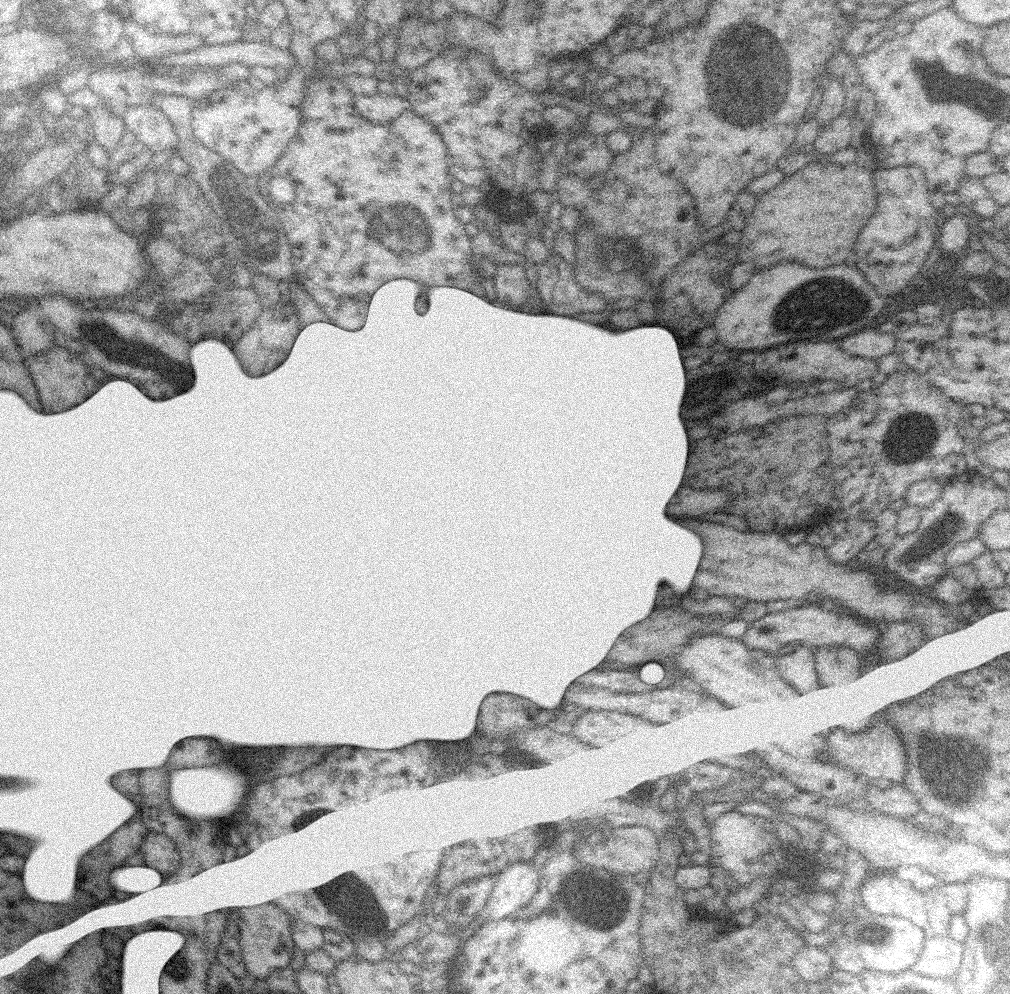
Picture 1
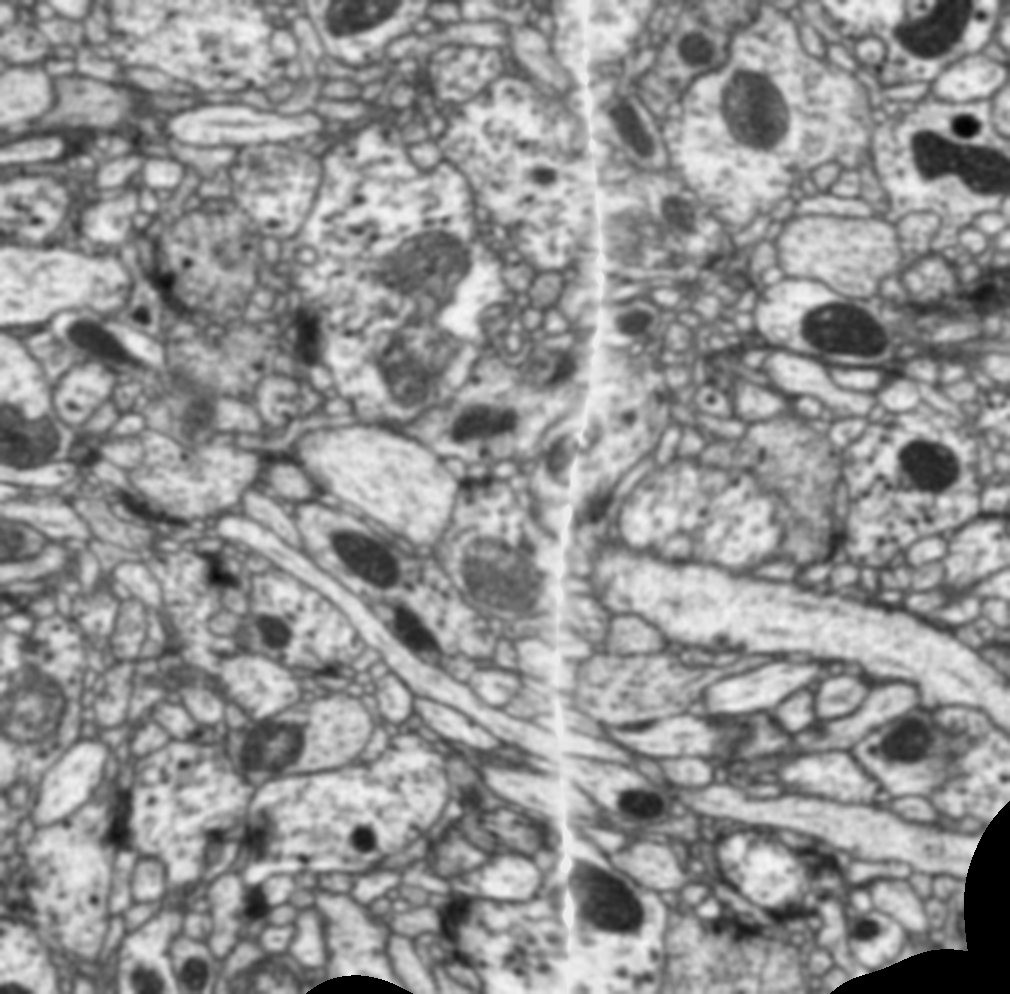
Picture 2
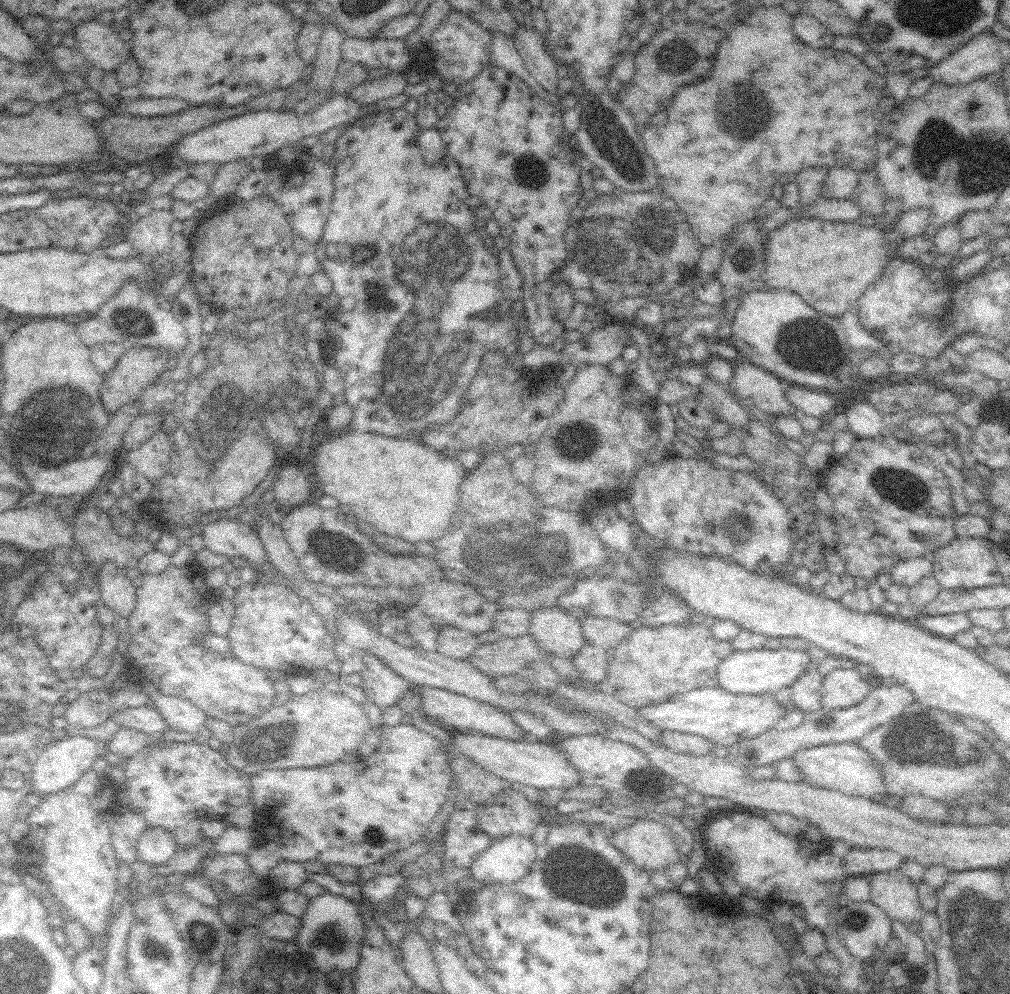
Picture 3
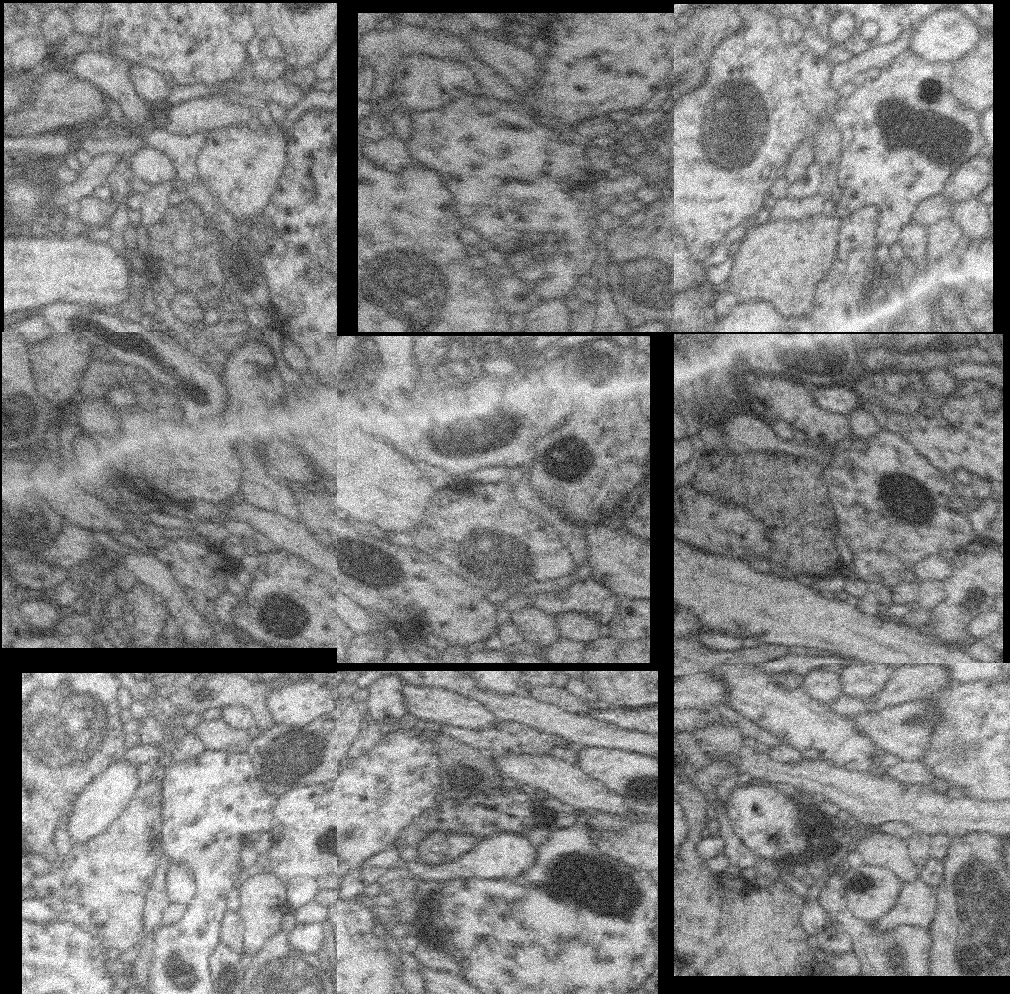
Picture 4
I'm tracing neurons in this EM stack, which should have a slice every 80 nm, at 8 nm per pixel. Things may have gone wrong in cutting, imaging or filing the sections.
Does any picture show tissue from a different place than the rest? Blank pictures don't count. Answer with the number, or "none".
none

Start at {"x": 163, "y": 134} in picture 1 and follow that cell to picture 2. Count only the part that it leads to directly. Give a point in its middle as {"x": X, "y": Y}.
{"x": 166, "y": 174}

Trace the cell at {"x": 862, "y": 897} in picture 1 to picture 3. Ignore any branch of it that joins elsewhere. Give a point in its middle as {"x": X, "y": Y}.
{"x": 891, "y": 891}

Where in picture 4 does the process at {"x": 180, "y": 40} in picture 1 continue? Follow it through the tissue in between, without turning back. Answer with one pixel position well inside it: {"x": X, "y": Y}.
{"x": 151, "y": 85}

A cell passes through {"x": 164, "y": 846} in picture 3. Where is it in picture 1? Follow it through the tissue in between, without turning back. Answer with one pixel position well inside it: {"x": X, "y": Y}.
{"x": 159, "y": 855}

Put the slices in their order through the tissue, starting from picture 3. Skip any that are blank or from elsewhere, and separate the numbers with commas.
3, 2, 4, 1

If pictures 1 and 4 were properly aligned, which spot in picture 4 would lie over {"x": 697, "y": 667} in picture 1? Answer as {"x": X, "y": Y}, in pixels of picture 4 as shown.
{"x": 719, "y": 683}

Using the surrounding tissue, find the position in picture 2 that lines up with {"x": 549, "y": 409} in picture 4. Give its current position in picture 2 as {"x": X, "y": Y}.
{"x": 565, "y": 397}

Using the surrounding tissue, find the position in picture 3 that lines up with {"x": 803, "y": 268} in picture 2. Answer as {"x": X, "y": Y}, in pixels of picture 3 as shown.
{"x": 777, "y": 278}

